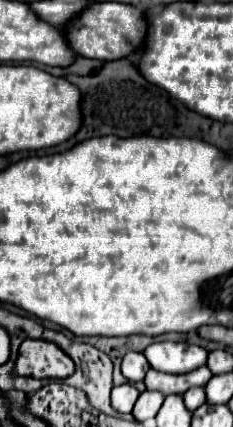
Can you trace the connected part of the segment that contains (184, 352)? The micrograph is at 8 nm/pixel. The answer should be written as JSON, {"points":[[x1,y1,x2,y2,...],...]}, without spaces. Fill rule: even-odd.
{"points":[[155,342,145,348,145,358,151,368,169,374,185,374,207,362,207,350,183,342]]}

